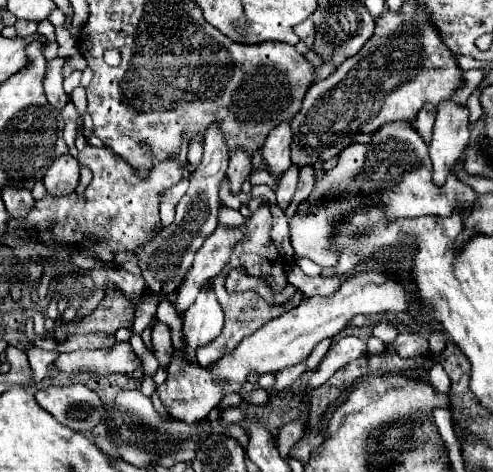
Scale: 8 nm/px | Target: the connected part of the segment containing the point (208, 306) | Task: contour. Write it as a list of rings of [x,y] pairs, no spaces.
[[[210,280],[202,286],[202,292],[196,296],[194,304],[184,314],[184,342],[186,348],[182,354],[184,358],[196,356],[196,348],[202,344],[212,342],[224,326],[224,314],[212,292]]]

